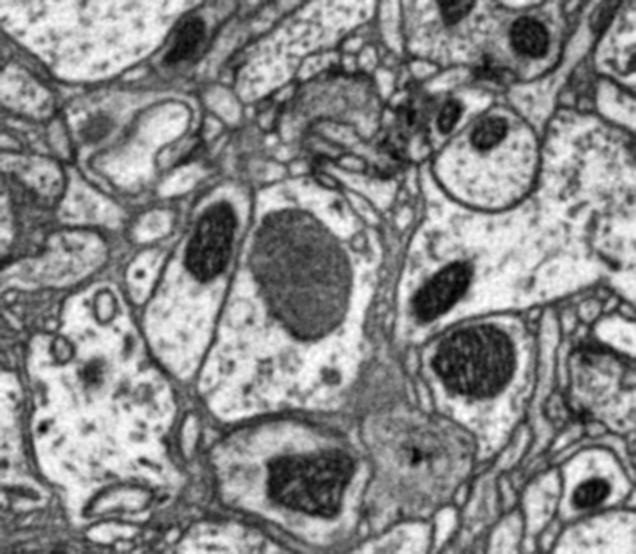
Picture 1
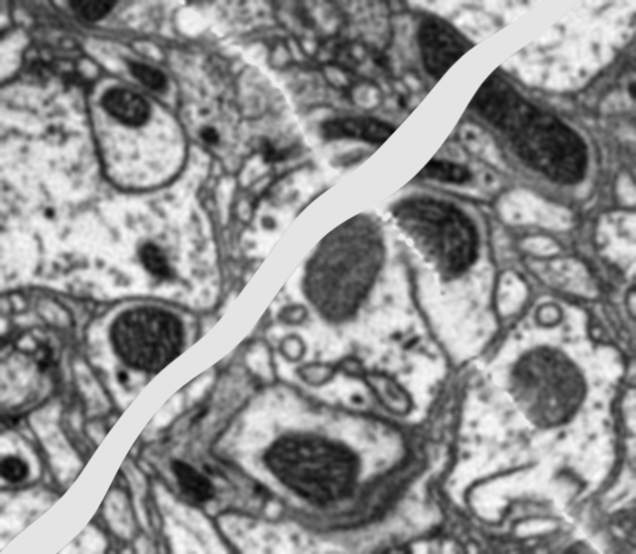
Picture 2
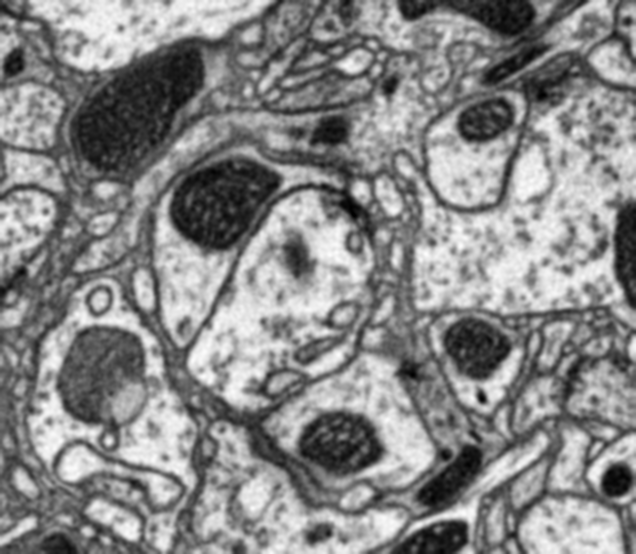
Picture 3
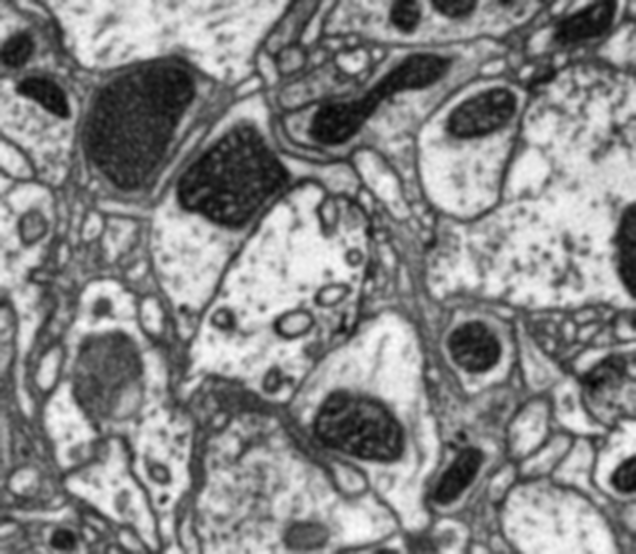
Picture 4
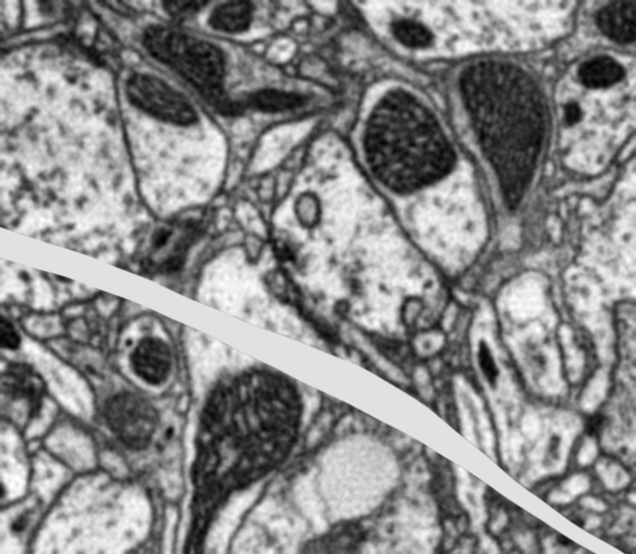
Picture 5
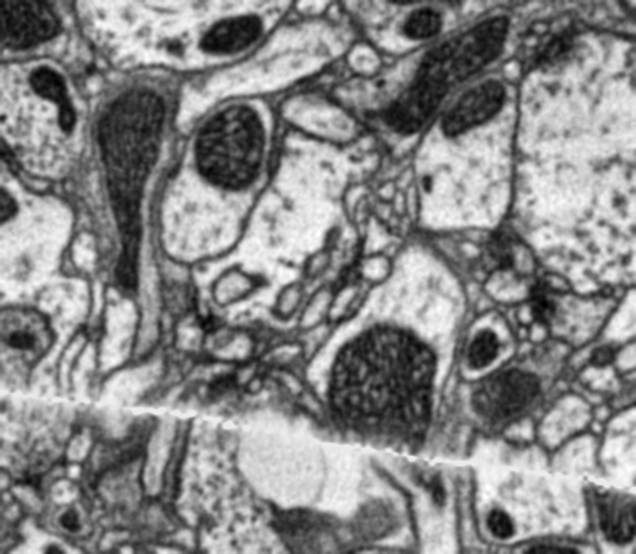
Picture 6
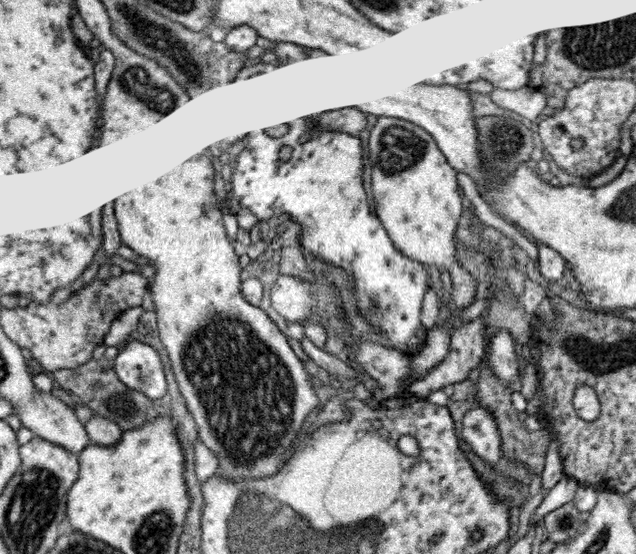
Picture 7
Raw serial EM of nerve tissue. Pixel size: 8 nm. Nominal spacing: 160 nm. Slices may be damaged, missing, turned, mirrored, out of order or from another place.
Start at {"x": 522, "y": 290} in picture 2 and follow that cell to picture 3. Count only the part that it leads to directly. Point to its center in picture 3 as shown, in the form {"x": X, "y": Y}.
{"x": 144, "y": 286}

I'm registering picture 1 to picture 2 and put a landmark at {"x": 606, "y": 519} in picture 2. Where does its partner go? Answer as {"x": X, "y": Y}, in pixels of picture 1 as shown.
{"x": 36, "y": 510}

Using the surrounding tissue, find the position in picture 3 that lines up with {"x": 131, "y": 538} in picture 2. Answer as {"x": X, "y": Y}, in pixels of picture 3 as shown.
{"x": 508, "y": 536}

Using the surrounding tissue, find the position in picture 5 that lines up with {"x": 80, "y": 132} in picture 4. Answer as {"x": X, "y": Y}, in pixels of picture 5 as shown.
{"x": 561, "y": 119}

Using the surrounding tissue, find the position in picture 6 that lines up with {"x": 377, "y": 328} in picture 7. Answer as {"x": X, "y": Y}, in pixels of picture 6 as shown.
{"x": 263, "y": 296}

